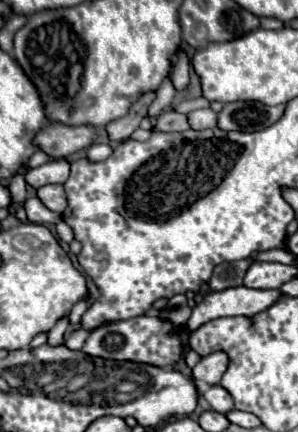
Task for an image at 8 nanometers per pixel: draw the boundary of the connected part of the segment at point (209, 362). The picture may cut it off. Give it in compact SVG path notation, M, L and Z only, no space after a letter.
M218 350L218 352L212 352L212 354L204 356L192 368L192 372L194 372L194 380L206 382L206 384L214 386L214 384L220 382L220 378L222 378L222 374L224 374L226 368L228 368L228 354L222 352L222 350Z

